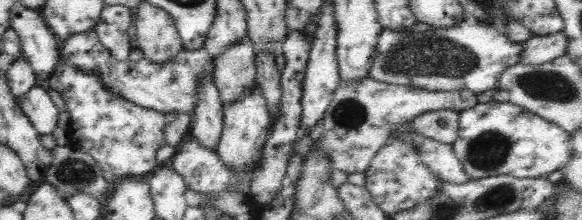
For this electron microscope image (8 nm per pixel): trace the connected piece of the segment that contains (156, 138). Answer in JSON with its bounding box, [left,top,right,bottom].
[47,60,167,186]

